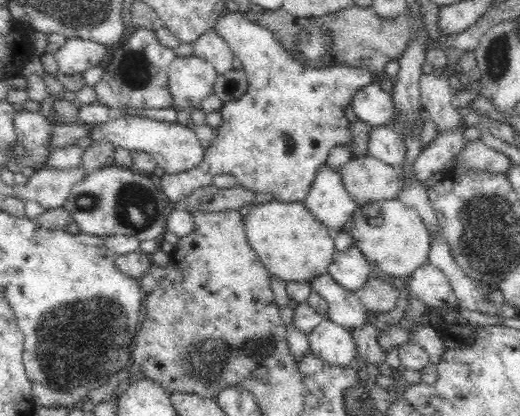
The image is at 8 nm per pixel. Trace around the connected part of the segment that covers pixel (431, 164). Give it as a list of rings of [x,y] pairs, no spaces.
[[[460,124],[452,130],[436,130],[437,135],[428,146],[422,148],[413,162],[413,176],[418,182],[426,183],[433,174],[444,169],[446,163],[458,158],[466,144],[463,133],[466,125]]]

